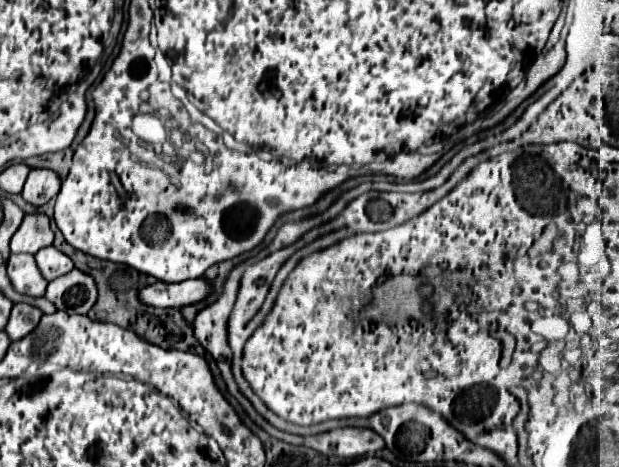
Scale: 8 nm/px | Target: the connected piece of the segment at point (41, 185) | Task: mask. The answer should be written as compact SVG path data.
M34 168L28 174L22 196L24 196L26 202L30 202L34 206L42 206L52 196L56 196L58 192L60 192L60 176L58 176L58 172L46 170L46 168Z

